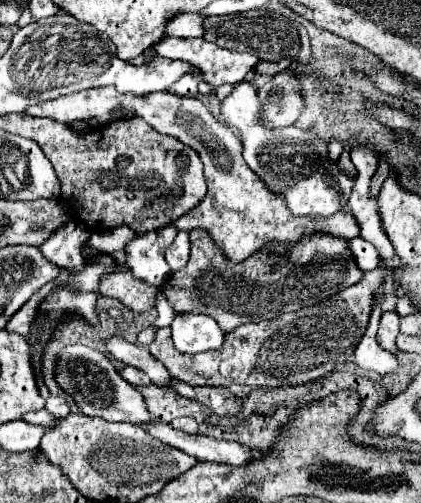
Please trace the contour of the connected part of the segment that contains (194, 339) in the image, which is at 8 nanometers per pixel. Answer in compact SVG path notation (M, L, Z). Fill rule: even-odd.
M176 314L172 322L174 346L186 354L218 350L224 344L224 336L222 328L210 316Z

